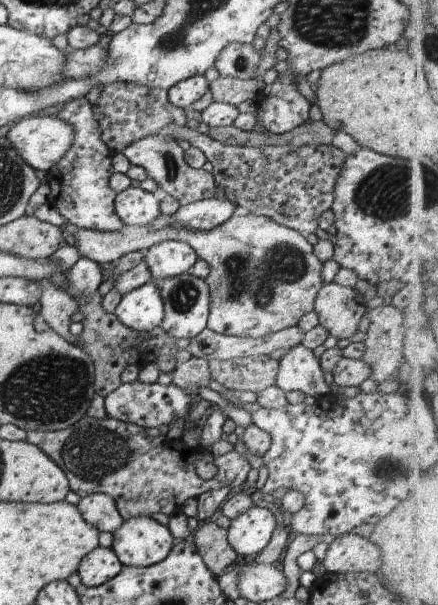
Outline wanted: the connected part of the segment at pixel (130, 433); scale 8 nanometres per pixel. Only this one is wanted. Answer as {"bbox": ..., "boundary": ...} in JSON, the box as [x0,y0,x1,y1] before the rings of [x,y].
{"bbox":[26,416,251,520],"boundary":[[[85,416],[73,427],[64,430],[42,432],[28,431],[26,439],[29,443],[40,447],[68,477],[70,490],[78,493],[79,497],[85,497],[97,492],[109,494],[117,506],[121,517],[126,520],[137,516],[151,517],[155,513],[165,513],[171,517],[183,509],[183,505],[189,497],[199,497],[205,491],[230,487],[233,491],[242,488],[247,473],[251,471],[251,464],[244,453],[236,452],[235,449],[220,455],[214,456],[214,464],[218,474],[212,480],[203,480],[195,471],[197,451],[191,449],[181,439],[165,439],[162,445],[155,448],[151,446],[153,439],[146,437],[146,429],[135,424],[128,424],[111,417],[98,420],[91,416]]]}

